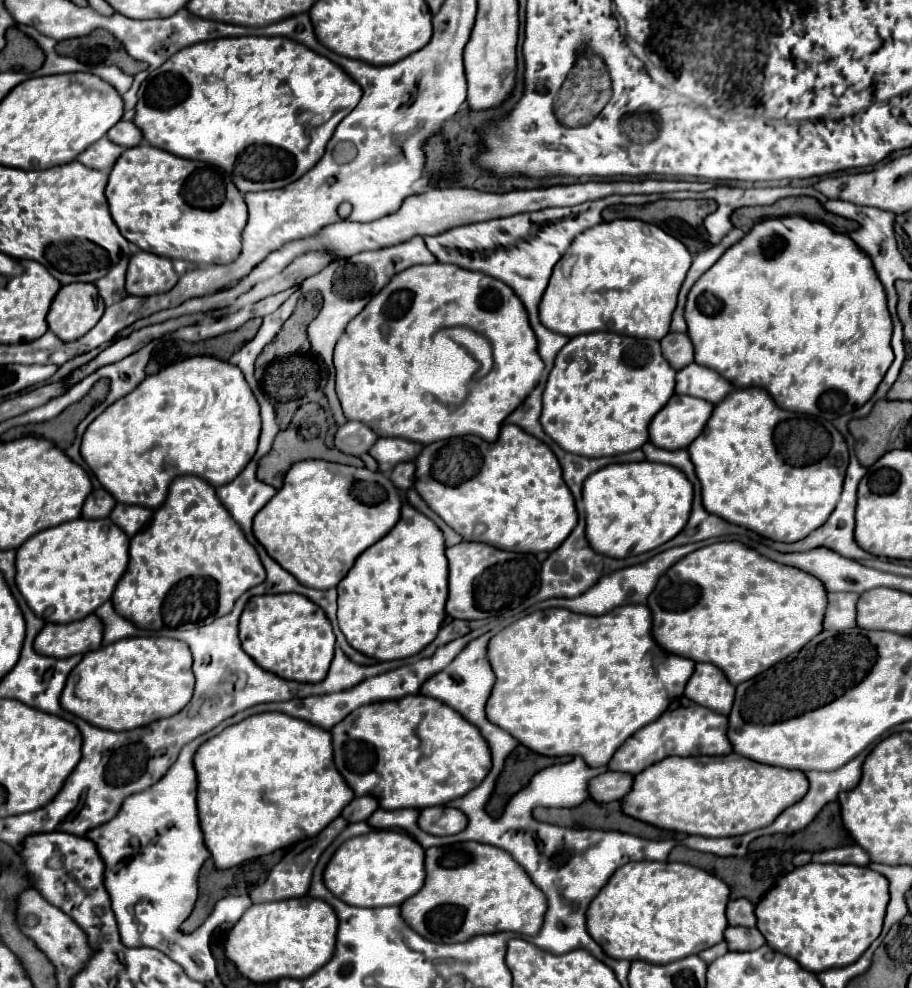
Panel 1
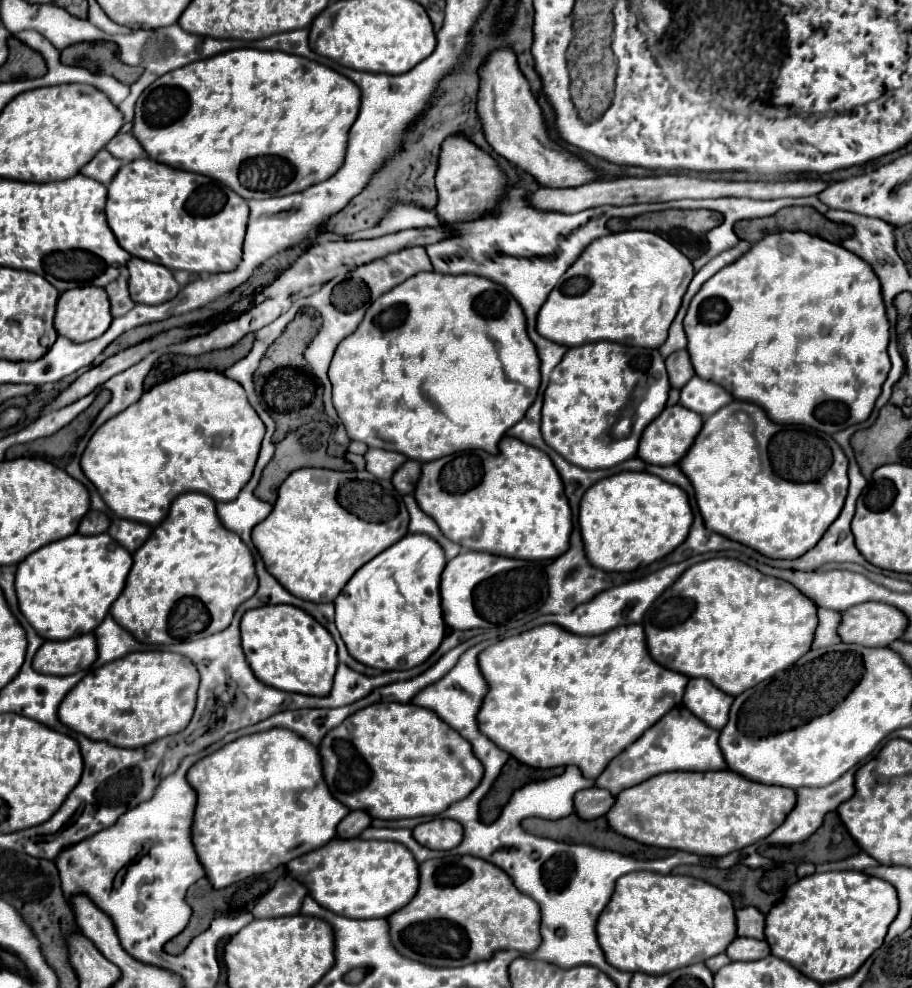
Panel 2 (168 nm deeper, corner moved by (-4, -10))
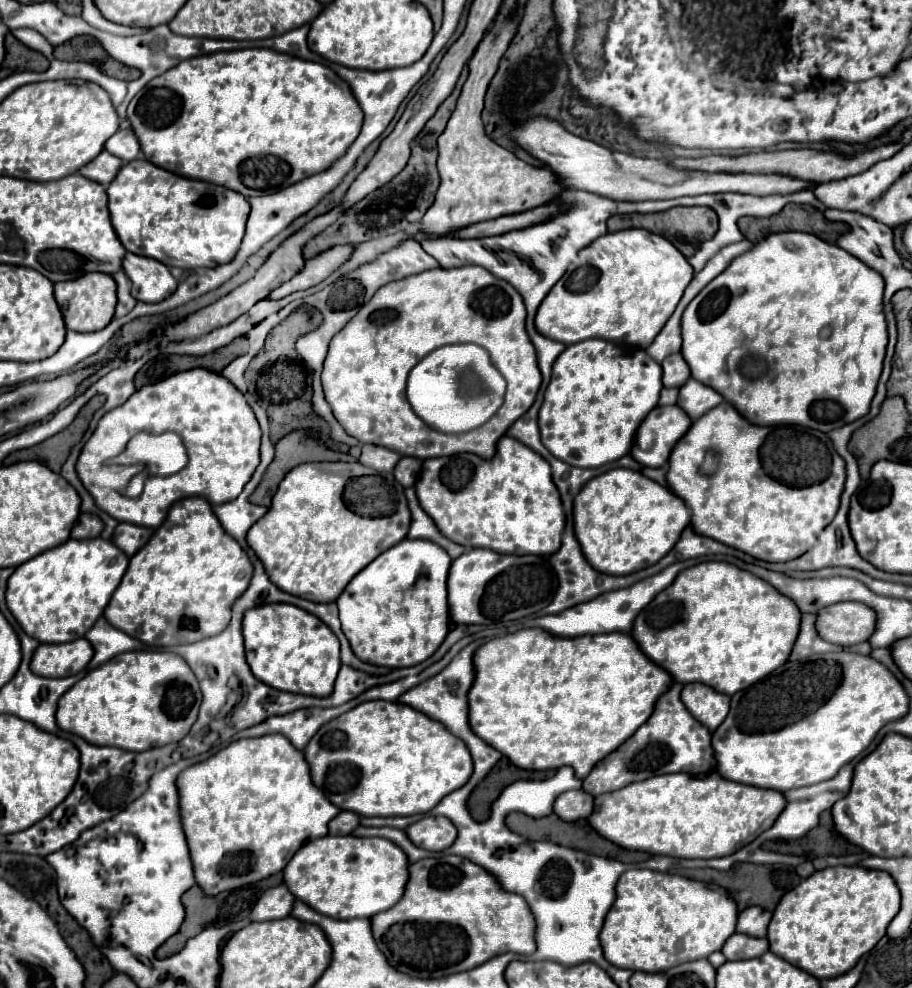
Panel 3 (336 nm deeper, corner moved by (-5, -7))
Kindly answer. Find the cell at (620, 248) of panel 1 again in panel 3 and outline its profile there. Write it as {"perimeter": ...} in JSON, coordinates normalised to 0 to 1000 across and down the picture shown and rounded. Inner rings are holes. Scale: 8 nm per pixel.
{"perimeter":[[[708,232],[664,236],[640,250],[616,282],[605,290],[588,317],[588,333],[618,349],[658,341],[678,345],[684,339],[708,353],[739,317],[761,272],[726,238]]]}

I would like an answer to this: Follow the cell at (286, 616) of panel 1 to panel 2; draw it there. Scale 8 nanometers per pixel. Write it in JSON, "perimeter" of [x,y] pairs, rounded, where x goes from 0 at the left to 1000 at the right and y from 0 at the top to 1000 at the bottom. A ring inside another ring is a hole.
{"perimeter":[[[306,611],[277,615],[266,621],[264,650],[280,684],[304,698],[359,704],[370,678],[370,654],[363,642],[334,617]]]}

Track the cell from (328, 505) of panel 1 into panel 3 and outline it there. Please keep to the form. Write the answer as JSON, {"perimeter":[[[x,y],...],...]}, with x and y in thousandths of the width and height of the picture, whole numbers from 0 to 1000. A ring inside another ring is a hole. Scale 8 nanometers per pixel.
{"perimeter":[[[393,467],[388,469],[333,469],[333,471],[322,473],[309,485],[303,501],[298,503],[298,511],[294,519],[283,529],[279,529],[279,533],[274,533],[270,541],[272,554],[289,570],[292,580],[296,582],[296,588],[303,594],[344,610],[368,608],[371,602],[379,596],[379,592],[386,588],[390,580],[395,580],[417,560],[421,560],[423,556],[428,556],[430,552],[439,550],[445,544],[445,537],[450,533],[450,517],[447,517],[445,503],[441,501],[439,491],[434,491],[436,513],[430,521],[423,521],[425,527],[408,527],[412,523],[397,523],[379,513],[379,509],[375,507],[377,493],[384,485],[397,483],[397,481],[412,481],[412,477],[395,471]]]}

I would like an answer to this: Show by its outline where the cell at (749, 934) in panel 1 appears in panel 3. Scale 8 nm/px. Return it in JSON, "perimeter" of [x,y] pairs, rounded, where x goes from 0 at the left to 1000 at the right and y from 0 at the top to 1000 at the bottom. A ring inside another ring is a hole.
{"perimeter":[[[805,944],[792,959],[792,965],[798,973],[805,971],[827,971],[842,963],[842,950],[831,950],[814,944]]]}

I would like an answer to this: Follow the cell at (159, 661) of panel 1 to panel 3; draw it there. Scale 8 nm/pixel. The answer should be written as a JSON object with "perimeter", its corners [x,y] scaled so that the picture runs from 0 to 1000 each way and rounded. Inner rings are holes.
{"perimeter":[[[143,659],[127,663],[112,675],[94,681],[72,703],[68,703],[61,720],[61,732],[68,740],[90,746],[101,754],[125,754],[136,760],[162,760],[202,748],[217,726],[221,701],[217,689],[202,667],[182,659]]]}

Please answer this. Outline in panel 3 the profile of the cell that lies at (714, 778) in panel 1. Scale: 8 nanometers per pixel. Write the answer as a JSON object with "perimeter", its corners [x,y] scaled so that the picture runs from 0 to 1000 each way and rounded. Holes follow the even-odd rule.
{"perimeter":[[[785,780],[770,786],[739,782],[656,805],[645,831],[656,845],[684,859],[743,869],[783,869],[825,853],[849,835],[857,817],[862,817],[862,809],[855,801],[796,790]]]}

